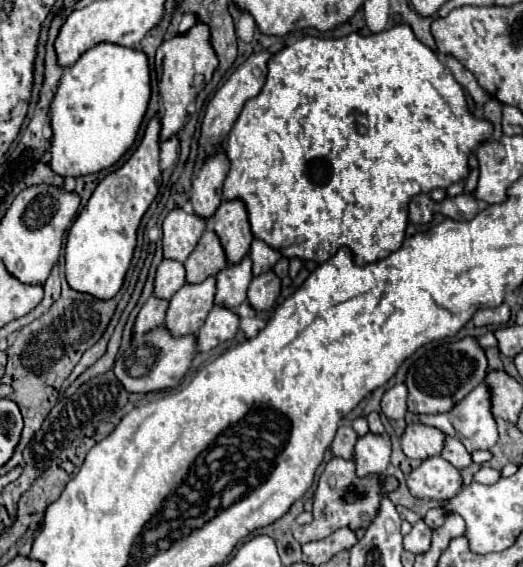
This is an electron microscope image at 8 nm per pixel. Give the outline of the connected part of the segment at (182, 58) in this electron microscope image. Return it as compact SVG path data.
M197 20L193 28L185 34L177 34L165 40L155 54L155 64L159 66L159 94L163 98L163 118L161 118L161 140L177 134L187 116L187 104L203 90L203 86L213 78L213 72L219 66L219 58L211 44L211 30L205 22Z

